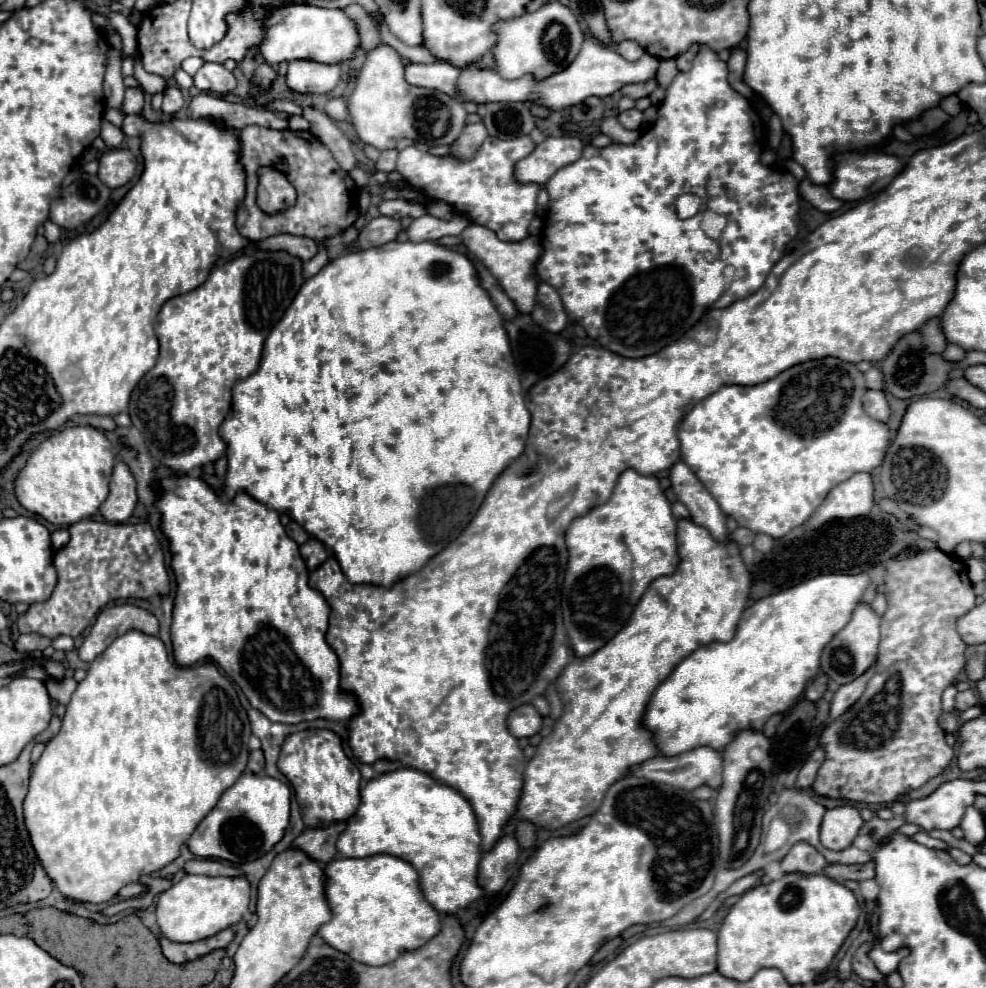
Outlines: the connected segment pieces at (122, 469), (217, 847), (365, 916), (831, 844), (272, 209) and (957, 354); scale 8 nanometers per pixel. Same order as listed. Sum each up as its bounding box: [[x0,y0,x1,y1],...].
[[100,462,136,522],[188,772,290,864],[318,854,440,966],[820,806,864,850],[256,166,296,214],[942,344,968,362]]

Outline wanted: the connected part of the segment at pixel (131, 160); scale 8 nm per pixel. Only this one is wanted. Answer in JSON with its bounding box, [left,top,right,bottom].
[98,148,136,188]

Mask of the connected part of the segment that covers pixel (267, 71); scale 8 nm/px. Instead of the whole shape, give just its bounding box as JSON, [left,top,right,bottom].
[252,64,276,92]

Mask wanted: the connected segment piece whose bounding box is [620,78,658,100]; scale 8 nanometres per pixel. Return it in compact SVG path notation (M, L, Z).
M650 78L650 80L646 80L646 82L636 82L636 84L626 84L620 92L624 94L624 96L630 96L630 98L634 98L634 100L638 100L638 98L642 98L642 96L648 96L654 88L658 86L658 82L656 82L656 78Z

